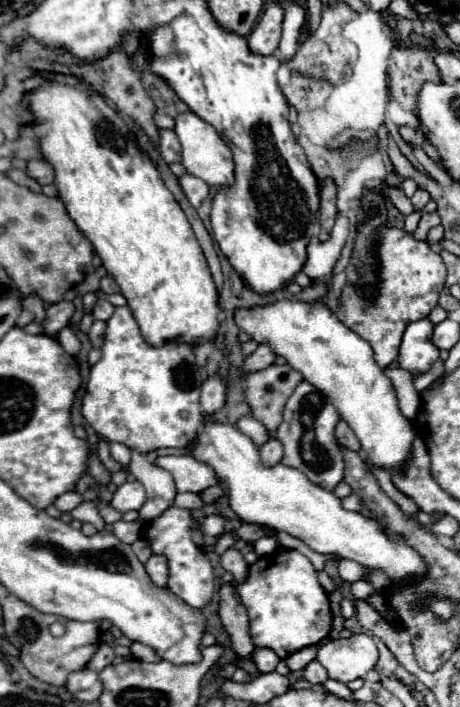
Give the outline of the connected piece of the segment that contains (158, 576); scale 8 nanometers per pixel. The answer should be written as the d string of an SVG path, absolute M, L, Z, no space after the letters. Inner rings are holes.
M151 556L145 564L145 570L149 574L149 578L153 580L153 584L157 584L159 588L167 586L167 560L163 556Z

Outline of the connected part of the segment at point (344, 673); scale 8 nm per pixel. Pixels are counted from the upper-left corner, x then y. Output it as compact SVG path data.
M353 634L351 638L329 640L319 646L317 662L327 670L331 680L347 684L373 670L377 656L377 646L367 634Z

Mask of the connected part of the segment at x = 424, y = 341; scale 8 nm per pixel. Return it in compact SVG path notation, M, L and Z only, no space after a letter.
M425 320L411 322L403 334L401 350L399 350L399 368L415 374L425 374L431 370L433 362L439 360L439 350L431 342L433 324Z

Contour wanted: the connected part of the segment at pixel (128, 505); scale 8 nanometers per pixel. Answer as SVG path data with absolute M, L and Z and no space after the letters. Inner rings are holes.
M137 480L121 484L109 500L111 508L115 508L121 514L127 510L139 510L143 506L143 502L145 502L145 488Z

